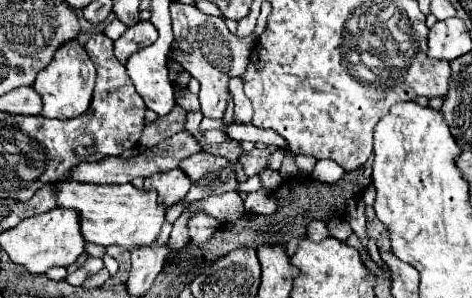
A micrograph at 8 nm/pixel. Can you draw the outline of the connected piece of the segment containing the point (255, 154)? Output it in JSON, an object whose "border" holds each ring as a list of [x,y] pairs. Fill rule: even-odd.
{"border":[[[254,148],[252,152],[246,152],[238,158],[238,162],[242,164],[246,176],[256,176],[260,170],[266,168],[266,160],[270,156],[268,148]]]}

